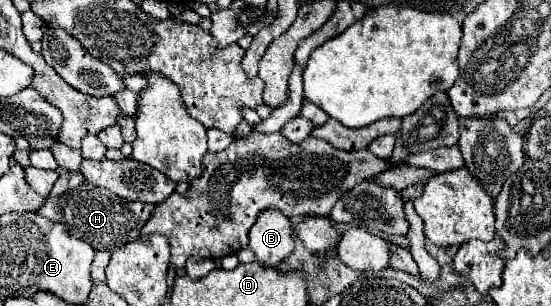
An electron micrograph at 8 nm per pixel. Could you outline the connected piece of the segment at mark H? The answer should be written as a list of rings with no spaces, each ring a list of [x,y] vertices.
[[[82,182],[78,188],[58,198],[48,196],[44,206],[38,210],[38,214],[44,218],[50,218],[52,222],[68,224],[68,230],[72,232],[72,236],[86,240],[94,250],[112,252],[114,248],[120,248],[122,244],[128,244],[140,236],[140,230],[150,218],[150,214],[154,212],[154,208],[156,208],[154,204],[128,202],[124,198],[118,198],[110,190]]]

